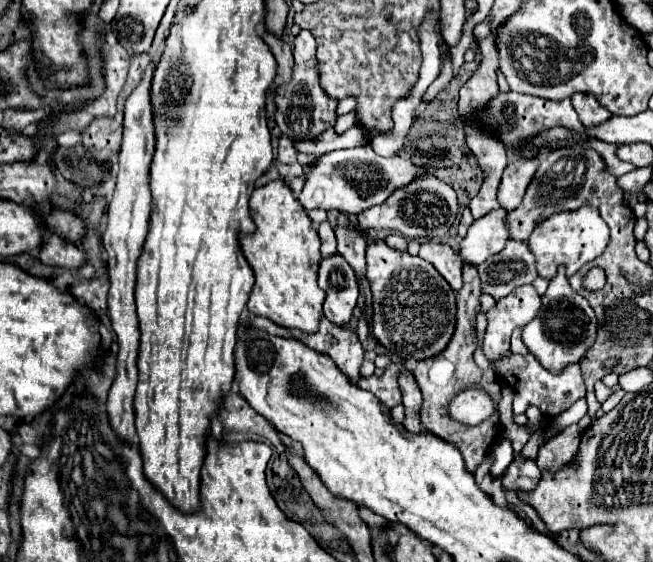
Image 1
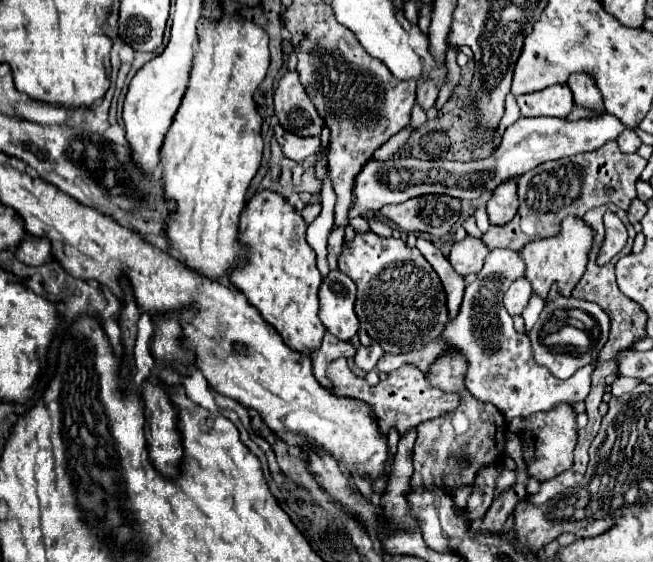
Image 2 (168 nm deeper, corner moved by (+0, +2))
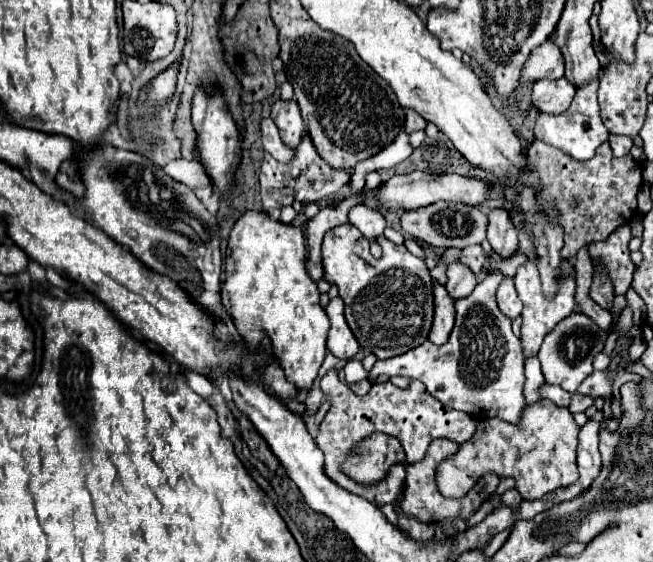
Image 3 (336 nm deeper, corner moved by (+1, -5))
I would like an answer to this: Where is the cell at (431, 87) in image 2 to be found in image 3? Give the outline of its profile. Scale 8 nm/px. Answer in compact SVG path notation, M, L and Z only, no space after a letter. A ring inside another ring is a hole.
M407 111L405 113L405 125L403 125L403 131L405 133L413 133L413 131L419 131L419 129L425 129L427 121L421 119L421 115L417 115L415 111Z

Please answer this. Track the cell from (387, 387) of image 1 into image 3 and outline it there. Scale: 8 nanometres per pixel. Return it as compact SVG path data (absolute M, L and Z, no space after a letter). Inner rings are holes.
M329 371L321 379L321 389L323 389L325 397L331 399L331 409L325 415L325 419L319 427L319 433L315 437L317 447L325 455L323 471L325 471L325 475L329 475L329 479L333 483L337 483L339 487L343 487L345 491L349 491L353 495L367 499L369 503L373 503L379 509L385 503L397 501L397 497L405 485L405 467L395 465L389 471L389 475L377 485L359 485L359 483L351 481L349 477L345 477L343 473L339 473L339 465L345 461L345 457L349 455L353 445L357 445L371 433L381 431L381 433L387 433L387 435L399 439L401 447L405 449L405 457L407 457L405 461L421 461L433 439L445 437L445 439L451 439L461 445L473 437L475 427L477 427L477 421L471 415L445 407L443 403L433 399L433 395L429 395L425 391L425 385L421 381L411 381L409 389L399 389L393 383L373 383L371 391L367 395L359 397L345 383L339 381L337 371Z

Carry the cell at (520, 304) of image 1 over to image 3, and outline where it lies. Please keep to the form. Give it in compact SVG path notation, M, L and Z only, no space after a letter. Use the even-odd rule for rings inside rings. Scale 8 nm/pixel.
M503 279L499 289L497 289L497 305L499 309L509 317L509 319L515 319L517 315L521 315L521 309L523 309L523 303L519 301L517 297L517 291L515 291L515 285L513 285L513 279Z

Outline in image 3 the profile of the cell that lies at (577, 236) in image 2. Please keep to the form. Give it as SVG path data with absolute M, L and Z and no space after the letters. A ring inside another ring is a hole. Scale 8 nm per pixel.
M529 259L525 265L521 265L517 269L515 289L517 289L519 299L523 301L523 313L521 313L521 319L523 319L523 325L521 325L521 343L523 343L523 355L525 355L525 359L537 355L543 337L549 331L553 331L553 327L561 319L565 319L567 315L571 315L573 309L575 309L575 269L573 269L573 265L569 261L565 261L561 269L563 269L563 277L565 279L559 281L559 291L557 291L557 295L553 299L545 299L545 295L541 293L537 259Z

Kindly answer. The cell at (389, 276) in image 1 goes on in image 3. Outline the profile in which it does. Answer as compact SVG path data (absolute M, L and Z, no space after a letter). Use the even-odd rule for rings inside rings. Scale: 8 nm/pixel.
M351 223L329 229L323 239L323 277L339 287L347 325L359 345L377 359L389 359L427 341L433 323L433 283L425 261L413 257L405 245L395 245L383 235L377 243L383 247L381 259L373 259L367 237Z

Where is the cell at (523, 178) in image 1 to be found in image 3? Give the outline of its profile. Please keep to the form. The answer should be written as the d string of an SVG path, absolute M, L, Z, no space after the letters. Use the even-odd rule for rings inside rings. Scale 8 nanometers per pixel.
M495 209L489 213L487 241L491 243L493 253L503 259L517 255L517 229L505 209Z

